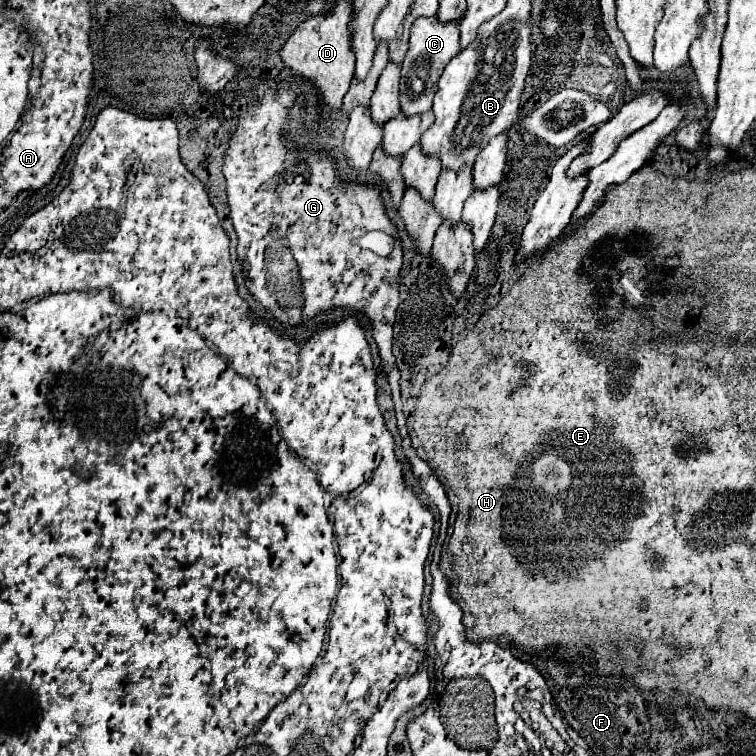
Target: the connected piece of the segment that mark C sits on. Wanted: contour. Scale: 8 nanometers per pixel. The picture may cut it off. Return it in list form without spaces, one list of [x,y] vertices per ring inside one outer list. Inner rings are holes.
[[[436,15],[420,17],[416,25],[412,25],[408,53],[402,65],[400,79],[400,107],[406,115],[418,115],[432,107],[432,97],[436,93],[436,81],[440,79],[442,69],[448,65],[452,57],[460,53],[460,21],[442,23]]]

